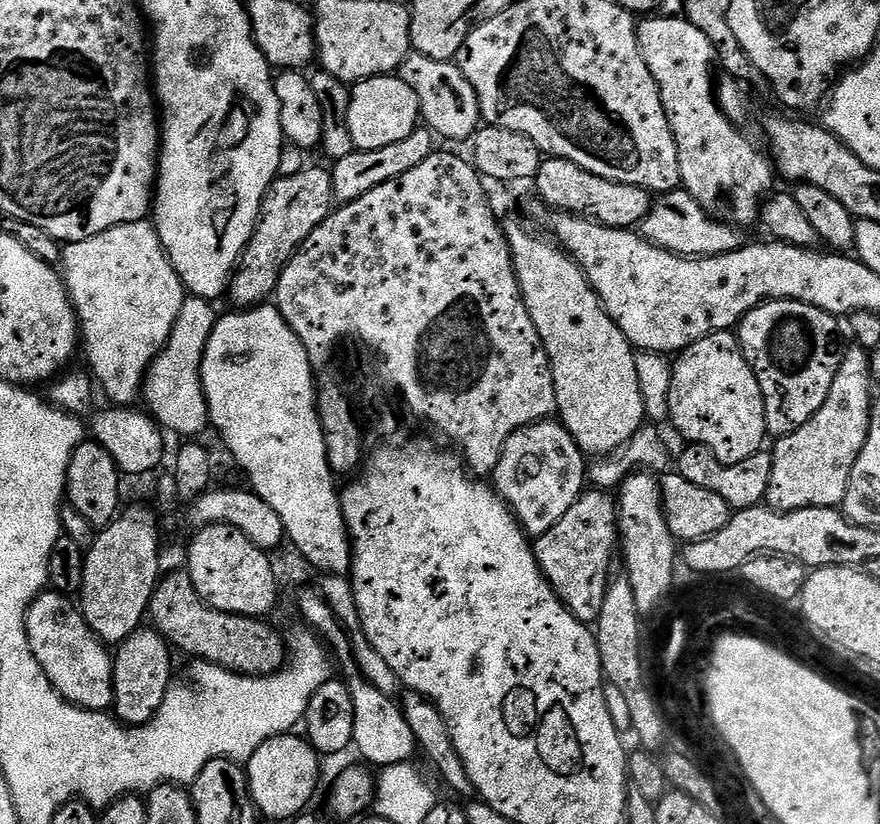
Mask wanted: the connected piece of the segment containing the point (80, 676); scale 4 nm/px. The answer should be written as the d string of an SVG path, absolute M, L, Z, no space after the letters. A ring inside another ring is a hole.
M45 590L33 602L26 618L30 650L64 700L88 712L103 712L111 709L114 698L113 653L92 633L79 607L68 600L65 593Z

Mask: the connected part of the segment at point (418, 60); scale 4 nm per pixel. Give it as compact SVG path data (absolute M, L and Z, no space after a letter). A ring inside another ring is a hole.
M413 50L400 64L398 75L402 82L406 82L406 86L414 90L414 94L418 94L423 123L439 139L441 136L444 140L471 141L476 129L481 127L482 117L474 86L470 86L470 81L466 79L466 74L462 74L459 64L450 60L426 58L426 54Z

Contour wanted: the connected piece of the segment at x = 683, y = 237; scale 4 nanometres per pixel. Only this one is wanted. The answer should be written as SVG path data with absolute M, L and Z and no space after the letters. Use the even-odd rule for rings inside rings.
M683 190L665 192L653 203L642 225L642 235L655 248L672 252L676 256L695 258L698 256L721 256L737 252L746 243L745 233L741 229L712 219L712 215L690 193Z

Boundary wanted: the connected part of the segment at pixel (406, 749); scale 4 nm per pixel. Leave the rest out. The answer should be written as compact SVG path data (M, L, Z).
M357 678L357 680L349 679L347 686L350 690L350 698L354 698L354 738L352 742L355 751L360 751L360 756L364 759L361 761L367 762L380 770L388 768L391 764L409 763L413 759L412 755L417 755L418 745L410 726L406 723L404 711L400 708L399 703L363 678Z

